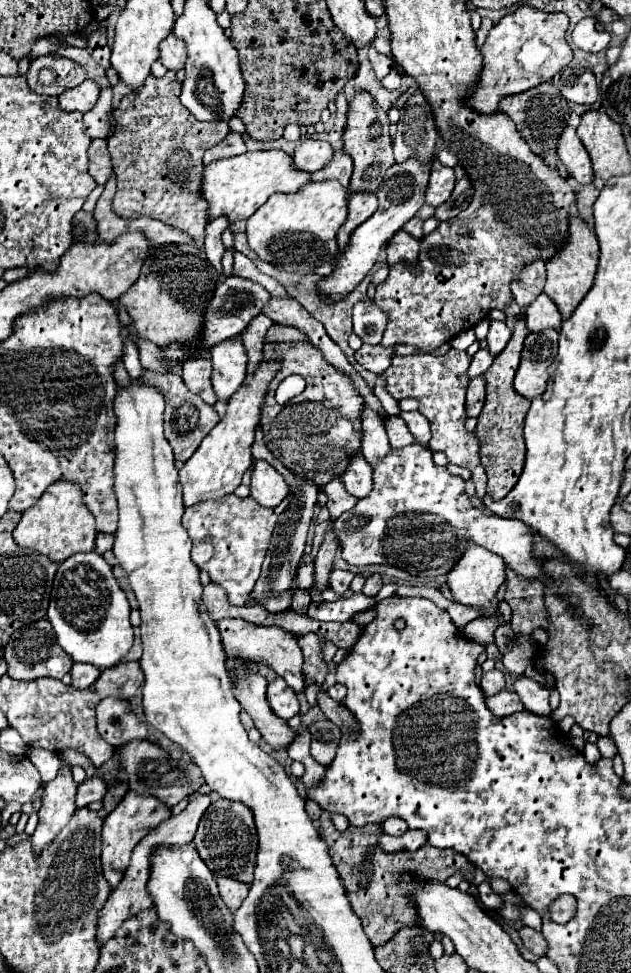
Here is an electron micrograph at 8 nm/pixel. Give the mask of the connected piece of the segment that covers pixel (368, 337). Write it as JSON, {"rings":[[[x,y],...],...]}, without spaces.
{"rings":[[[364,297],[354,305],[354,333],[370,345],[378,345],[382,339],[382,333],[386,329],[386,315]]]}

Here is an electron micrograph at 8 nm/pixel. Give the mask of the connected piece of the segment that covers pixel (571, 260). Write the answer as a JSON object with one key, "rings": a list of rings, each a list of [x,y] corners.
{"rings":[[[570,217],[570,239],[568,245],[552,259],[546,261],[546,273],[548,281],[544,287],[544,293],[556,303],[562,319],[568,319],[574,309],[580,305],[580,301],[586,297],[586,293],[592,289],[594,277],[596,277],[596,267],[600,259],[600,247],[596,241],[596,235],[588,229],[588,225],[578,217]]]}

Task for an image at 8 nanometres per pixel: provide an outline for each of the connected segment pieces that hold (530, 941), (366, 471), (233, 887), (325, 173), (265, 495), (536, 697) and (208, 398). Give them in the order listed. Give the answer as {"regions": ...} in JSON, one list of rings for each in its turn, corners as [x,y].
{"regions":[[[[522,927],[522,929],[520,929],[520,937],[522,937],[524,945],[526,945],[530,951],[534,951],[536,955],[544,955],[544,953],[546,953],[546,941],[544,941],[544,937],[542,937],[540,931],[534,931],[534,929],[530,929],[530,927]]],[[[356,455],[350,465],[348,465],[348,471],[340,477],[346,491],[350,495],[354,495],[356,499],[360,497],[368,497],[370,495],[370,489],[372,489],[372,467],[366,463],[366,459],[362,455]]],[[[216,877],[216,881],[218,881],[220,897],[224,899],[226,907],[230,911],[236,911],[242,905],[242,901],[246,899],[246,895],[248,895],[248,885],[242,883],[242,881],[228,879],[228,877]]],[[[338,149],[338,151],[334,153],[332,161],[330,161],[324,169],[320,169],[320,171],[312,173],[312,177],[310,177],[310,179],[312,179],[312,181],[338,179],[338,181],[342,183],[342,187],[348,187],[350,177],[352,177],[352,159],[350,159],[342,149]]],[[[264,459],[252,461],[252,481],[250,481],[250,497],[254,497],[264,507],[276,507],[288,495],[288,485],[282,475]]],[[[518,677],[514,681],[514,691],[520,695],[524,707],[536,715],[548,715],[550,705],[548,705],[548,689],[528,677]]],[[[190,359],[182,365],[182,379],[186,383],[186,387],[196,393],[198,397],[202,397],[202,401],[206,401],[208,405],[216,403],[216,393],[212,389],[212,361],[210,359]]]]}

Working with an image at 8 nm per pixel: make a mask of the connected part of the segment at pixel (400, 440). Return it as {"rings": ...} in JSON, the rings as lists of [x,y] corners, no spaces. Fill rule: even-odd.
{"rings":[[[386,417],[386,431],[388,431],[388,437],[390,437],[390,445],[394,449],[414,443],[414,437],[410,435],[406,423],[400,417]]]}

